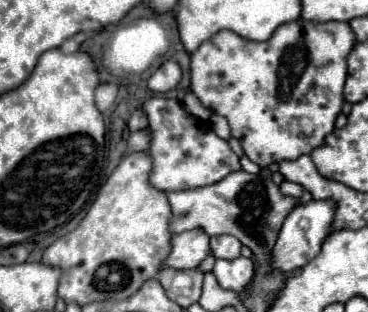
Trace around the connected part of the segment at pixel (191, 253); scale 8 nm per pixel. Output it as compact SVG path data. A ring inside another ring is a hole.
M202 230L176 234L170 242L170 254L162 262L162 268L176 268L176 270L196 268L210 254L208 240L210 238L206 238Z

